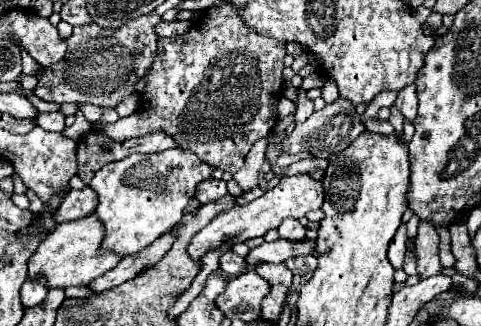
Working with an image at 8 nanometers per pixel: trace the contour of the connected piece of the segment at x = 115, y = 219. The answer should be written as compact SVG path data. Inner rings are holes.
M179 147L151 155L133 153L127 159L101 167L89 187L99 199L93 213L105 227L103 251L115 251L115 255L123 259L149 247L181 221L183 207L195 195L197 183L209 179L211 171L213 167Z

